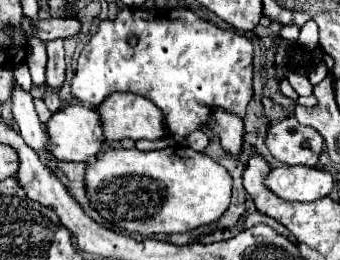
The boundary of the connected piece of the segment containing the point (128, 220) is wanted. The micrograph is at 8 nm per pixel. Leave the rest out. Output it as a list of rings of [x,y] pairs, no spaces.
[[[187,146],[141,152],[119,148],[103,152],[85,172],[87,192],[95,210],[119,230],[139,236],[183,234],[217,222],[231,202],[233,178],[213,158]]]

